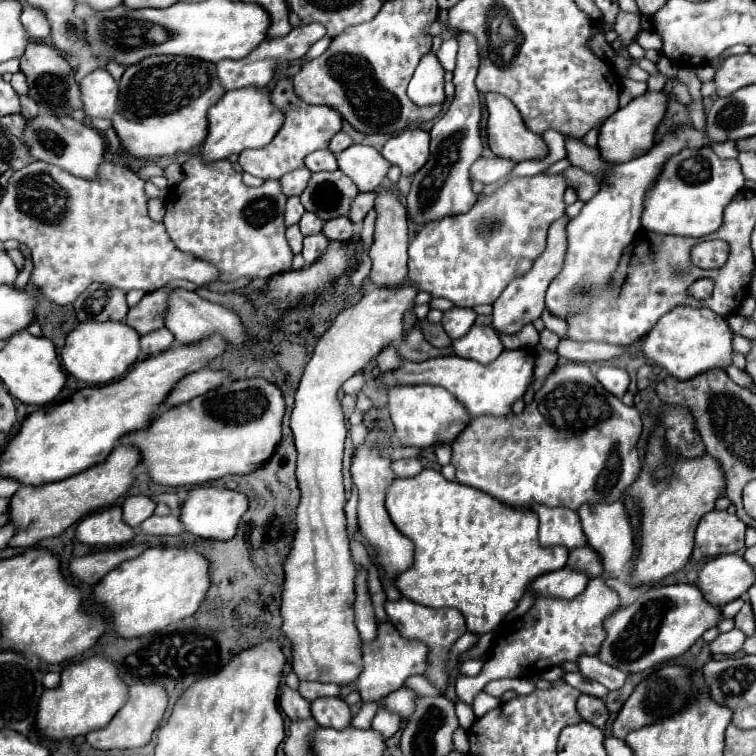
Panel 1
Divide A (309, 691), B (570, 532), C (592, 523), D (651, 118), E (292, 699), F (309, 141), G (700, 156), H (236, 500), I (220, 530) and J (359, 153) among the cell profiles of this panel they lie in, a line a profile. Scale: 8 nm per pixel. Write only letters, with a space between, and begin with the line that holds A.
A
B
C
D
E
F
G
H I
J

